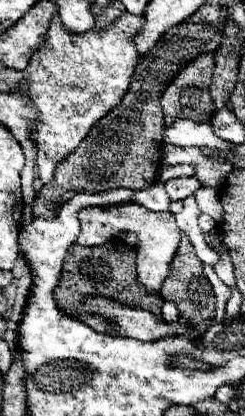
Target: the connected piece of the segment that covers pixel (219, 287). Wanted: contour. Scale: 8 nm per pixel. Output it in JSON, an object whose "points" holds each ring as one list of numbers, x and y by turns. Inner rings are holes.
{"points":[[203,265,203,273,207,275,207,279,211,281,211,285,213,285,213,291,215,291,215,297,217,297,217,315,215,315,215,321,217,323,223,323,225,319,225,303,227,303,227,299,229,299,229,287,215,275,215,271,213,271,213,267,209,267,209,265]]}

